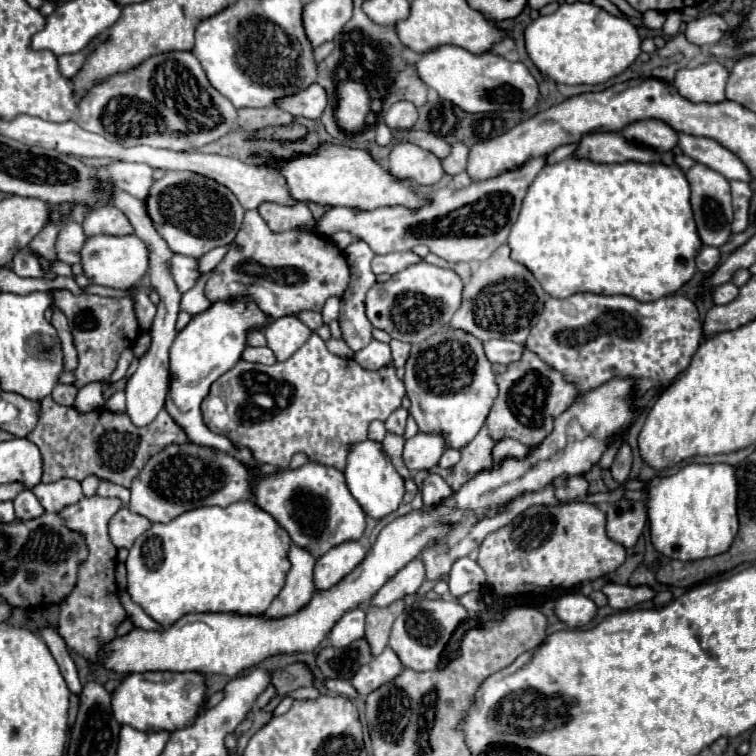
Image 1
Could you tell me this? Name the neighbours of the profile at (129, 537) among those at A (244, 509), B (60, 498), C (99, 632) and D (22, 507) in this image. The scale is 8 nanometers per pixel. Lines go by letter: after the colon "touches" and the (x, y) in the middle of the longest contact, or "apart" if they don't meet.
A: touches (140, 535)
B: apart
C: touches (108, 526)
D: apart

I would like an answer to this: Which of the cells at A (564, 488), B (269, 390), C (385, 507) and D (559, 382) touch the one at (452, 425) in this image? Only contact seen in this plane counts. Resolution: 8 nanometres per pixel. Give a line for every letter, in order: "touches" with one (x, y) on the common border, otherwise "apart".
A: apart
B: touches (404, 385)
C: apart
D: touches (494, 398)

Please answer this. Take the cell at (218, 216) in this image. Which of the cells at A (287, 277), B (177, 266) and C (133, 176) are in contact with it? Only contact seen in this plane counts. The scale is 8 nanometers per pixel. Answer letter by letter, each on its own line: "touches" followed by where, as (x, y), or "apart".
A: touches (239, 228)
B: touches (186, 255)
C: touches (149, 190)

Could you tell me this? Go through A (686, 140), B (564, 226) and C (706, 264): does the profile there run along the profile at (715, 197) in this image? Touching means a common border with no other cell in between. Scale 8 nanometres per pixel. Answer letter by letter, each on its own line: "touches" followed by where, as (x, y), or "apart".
A: touches (714, 170)
B: touches (692, 210)
C: touches (712, 245)

